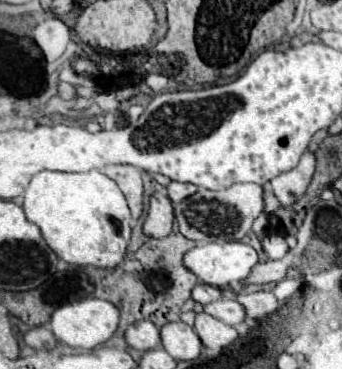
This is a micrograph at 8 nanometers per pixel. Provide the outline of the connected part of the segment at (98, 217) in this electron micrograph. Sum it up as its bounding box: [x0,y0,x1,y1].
[28,170,130,268]

